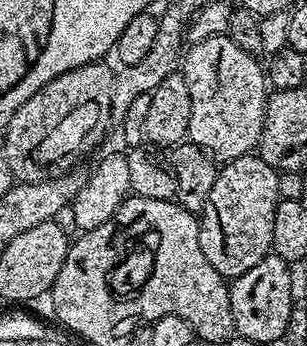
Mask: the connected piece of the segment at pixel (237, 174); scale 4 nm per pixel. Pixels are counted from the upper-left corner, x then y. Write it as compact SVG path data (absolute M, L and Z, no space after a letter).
M257 155L237 157L225 162L219 168L216 175L216 183L212 183L212 191L208 195L208 203L202 208L200 214L200 247L204 247L204 255L208 263L216 267L221 277L233 279L244 275L251 267L256 267L260 259L271 252L272 243L272 219L276 215L276 207L279 203L278 195L279 170L273 169L264 159Z

